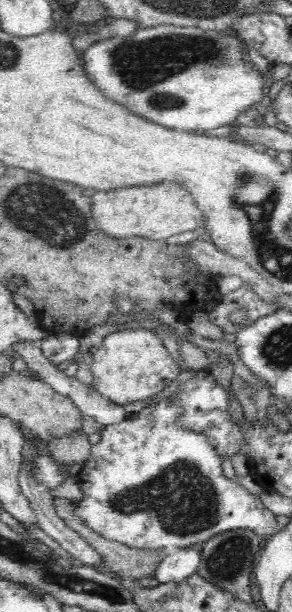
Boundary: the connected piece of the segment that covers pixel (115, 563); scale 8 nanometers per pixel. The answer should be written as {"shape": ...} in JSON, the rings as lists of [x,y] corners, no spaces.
{"shape":[[[54,498],[55,508],[59,517],[65,521],[65,524],[76,530],[81,537],[83,537],[93,549],[97,549],[103,557],[103,561],[107,563],[108,570],[118,573],[119,576],[133,578],[134,580],[141,580],[141,578],[155,578],[155,572],[157,568],[161,566],[163,559],[168,555],[166,549],[149,550],[149,549],[137,549],[129,548],[126,544],[104,539],[100,534],[96,534],[90,528],[83,524],[80,518],[74,515],[74,507],[69,499],[65,498]]]}

